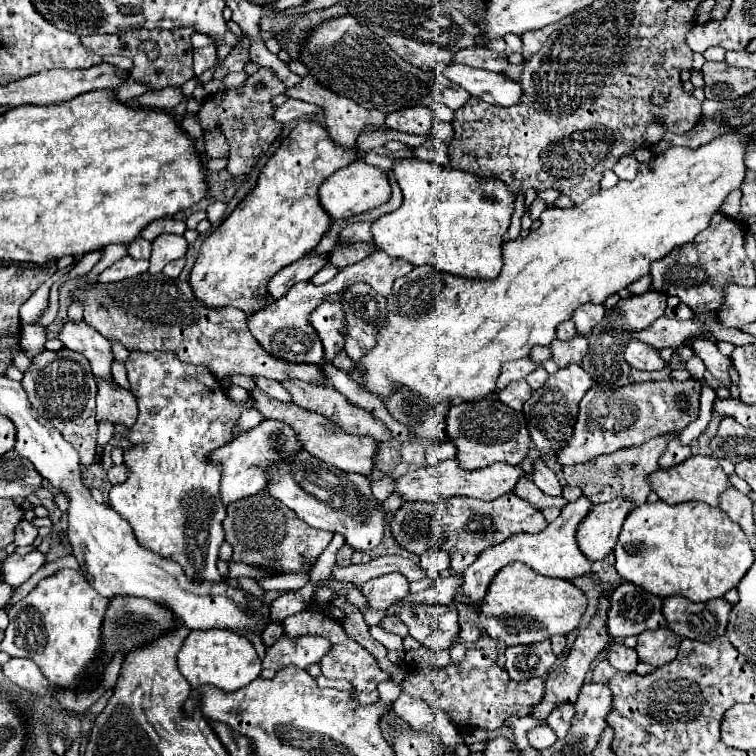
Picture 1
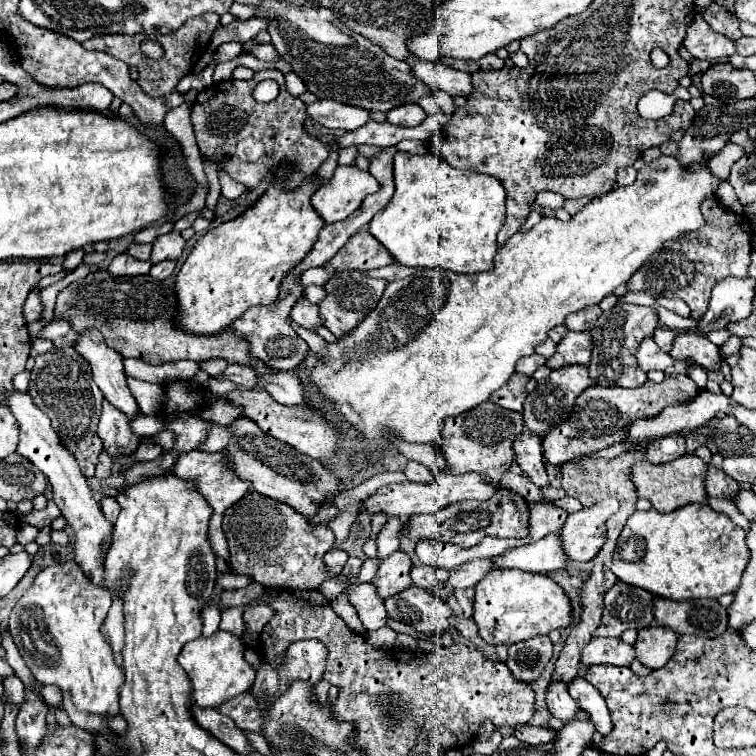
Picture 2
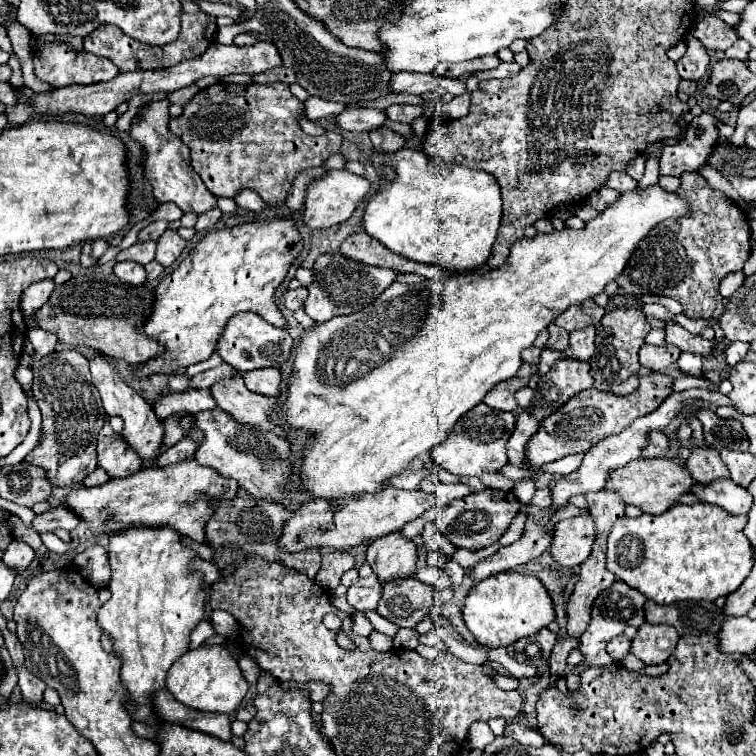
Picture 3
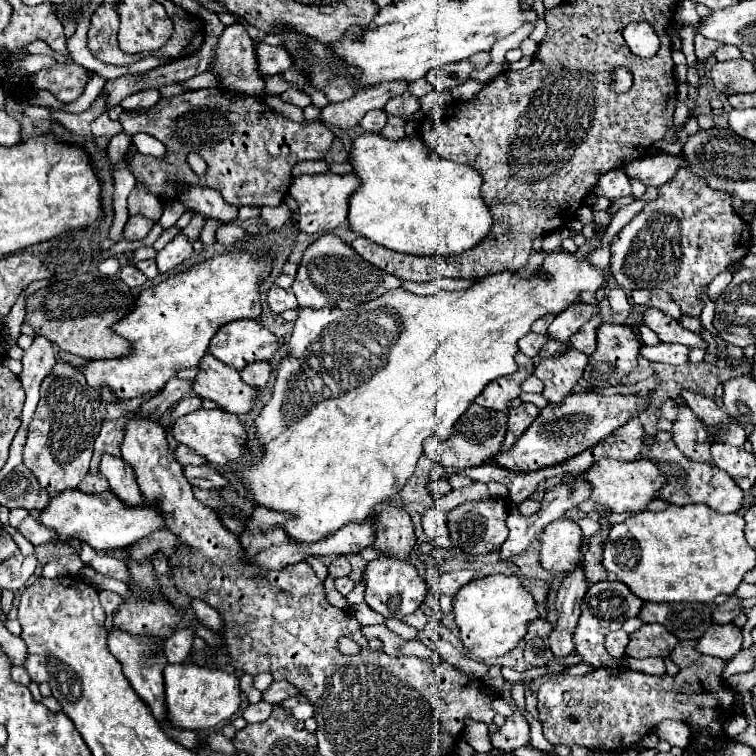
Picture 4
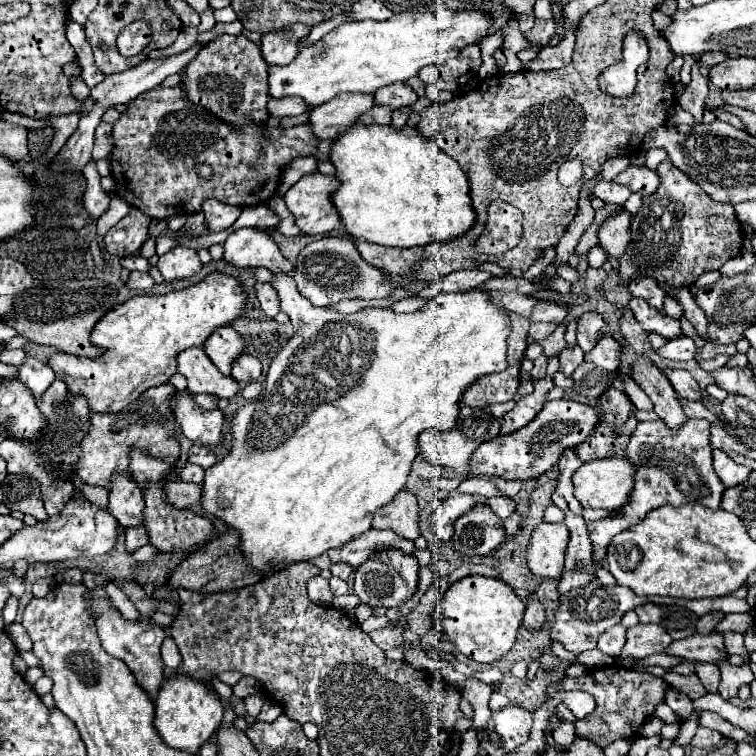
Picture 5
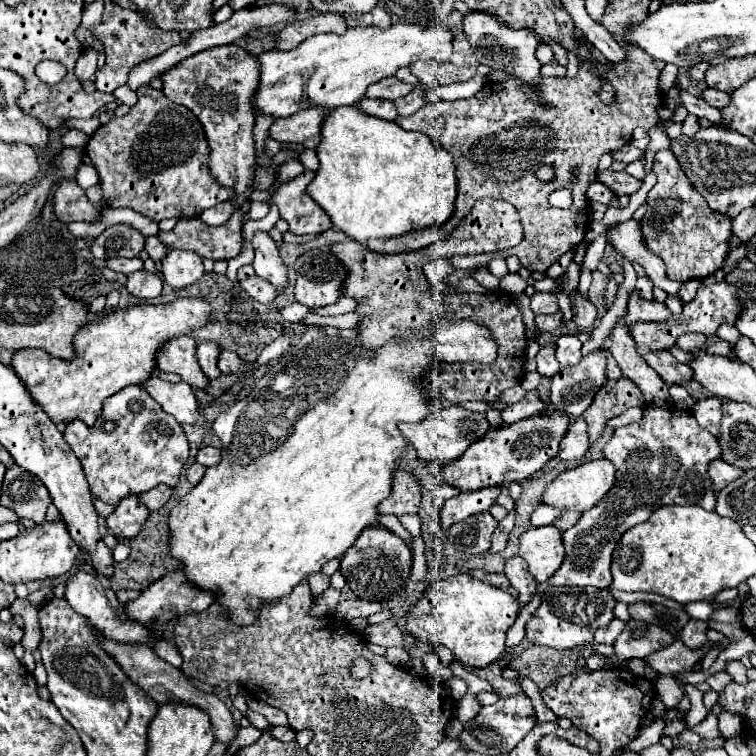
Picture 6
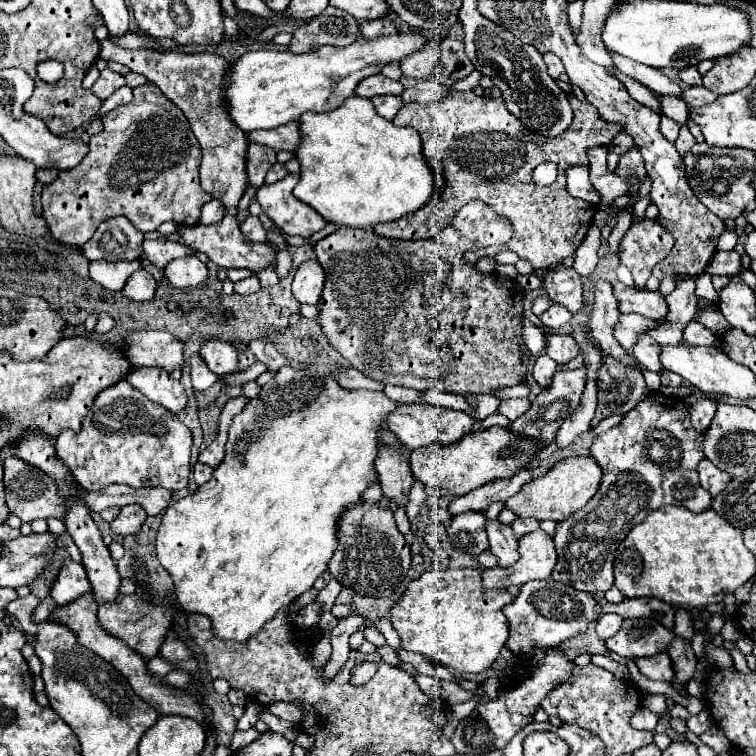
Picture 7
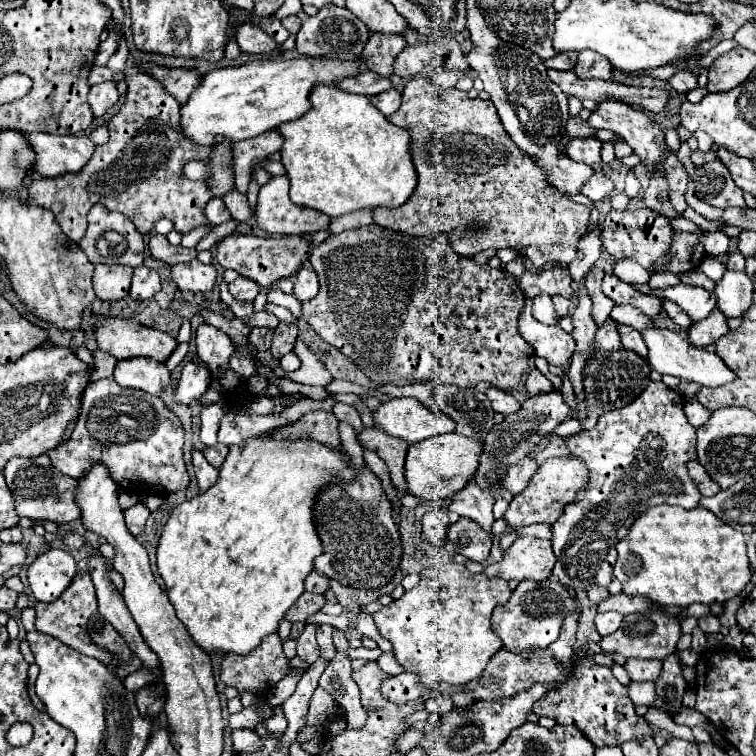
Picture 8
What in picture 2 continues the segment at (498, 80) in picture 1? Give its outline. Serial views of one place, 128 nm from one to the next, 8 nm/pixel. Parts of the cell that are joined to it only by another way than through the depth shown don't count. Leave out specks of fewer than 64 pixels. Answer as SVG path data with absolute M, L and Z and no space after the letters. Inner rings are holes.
M414 62L412 74L426 84L432 92L448 92L450 96L468 96L472 92L472 80L468 72L460 72L444 66L442 62Z

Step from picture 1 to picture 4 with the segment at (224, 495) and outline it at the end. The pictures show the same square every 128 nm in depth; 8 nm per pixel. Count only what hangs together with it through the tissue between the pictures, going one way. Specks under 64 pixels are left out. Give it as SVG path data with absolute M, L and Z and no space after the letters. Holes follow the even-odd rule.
M204 464L204 466L184 466L184 476L188 478L188 482L192 486L198 486L198 488L220 490L220 488L224 488L228 484L228 478L222 476L210 464ZM68 490L60 492L54 500L50 500L48 508L40 514L38 518L40 524L46 524L46 528L54 530L54 542L58 544L68 544L70 538L88 544L90 548L98 552L108 552L108 550L118 550L126 548L140 538L164 530L164 516L158 508L150 508L148 504L142 504L138 508L130 508L122 504L110 490L102 494L84 494L80 490Z

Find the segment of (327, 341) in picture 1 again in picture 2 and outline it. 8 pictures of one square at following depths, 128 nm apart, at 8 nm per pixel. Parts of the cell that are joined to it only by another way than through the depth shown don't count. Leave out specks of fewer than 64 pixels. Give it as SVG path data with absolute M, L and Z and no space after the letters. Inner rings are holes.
M302 296L300 302L294 304L290 316L292 316L294 322L298 322L300 326L304 326L304 328L308 328L308 330L314 330L314 328L322 326L322 324L320 324L320 318L318 318L318 308L316 308L316 304L310 304L306 296Z

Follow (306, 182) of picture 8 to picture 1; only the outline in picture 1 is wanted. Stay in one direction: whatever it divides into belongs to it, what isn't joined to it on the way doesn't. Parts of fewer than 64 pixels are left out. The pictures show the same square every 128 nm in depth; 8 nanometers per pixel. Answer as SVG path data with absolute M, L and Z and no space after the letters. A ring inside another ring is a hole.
M400 158L394 164L394 178L404 194L402 206L390 214L380 216L372 222L372 240L392 258L408 260L412 266L430 264L438 270L450 272L462 278L484 278L494 280L502 270L502 236L510 228L510 216L514 212L514 196L502 180L486 176L474 176L470 172L454 170L436 162L418 158Z

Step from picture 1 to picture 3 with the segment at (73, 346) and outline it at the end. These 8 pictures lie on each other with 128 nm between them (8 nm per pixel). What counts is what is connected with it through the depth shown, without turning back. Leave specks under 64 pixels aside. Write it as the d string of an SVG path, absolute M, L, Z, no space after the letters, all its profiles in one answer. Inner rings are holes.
M94 358L94 360L90 360L90 372L92 372L92 384L100 392L106 414L108 416L120 416L124 420L124 430L122 430L120 436L126 440L126 444L130 448L134 448L134 452L138 452L138 456L142 458L144 468L146 466L148 468L156 466L156 458L158 458L160 448L162 448L164 428L162 428L160 420L156 418L152 406L138 392L134 392L128 384L122 382L122 378L118 376L118 370L112 364L108 364L100 358Z

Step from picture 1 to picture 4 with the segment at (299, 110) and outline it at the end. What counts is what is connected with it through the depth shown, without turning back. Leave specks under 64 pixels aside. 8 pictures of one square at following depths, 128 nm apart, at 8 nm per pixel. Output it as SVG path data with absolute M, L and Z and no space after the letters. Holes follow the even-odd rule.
M372 110L372 112L366 112L366 116L360 122L360 128L364 132L380 132L386 120L388 120L388 114L384 110Z

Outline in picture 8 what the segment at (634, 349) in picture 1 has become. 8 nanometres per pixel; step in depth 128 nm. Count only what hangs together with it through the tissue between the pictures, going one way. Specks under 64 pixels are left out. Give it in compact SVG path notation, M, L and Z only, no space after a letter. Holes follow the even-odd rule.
M714 308L710 312L710 316L698 324L692 324L688 328L688 336L690 336L690 342L696 346L696 348L704 348L708 344L712 344L714 340L718 340L720 336L728 334L730 332L730 326L728 326L728 318L724 316L724 312L720 312L718 308Z

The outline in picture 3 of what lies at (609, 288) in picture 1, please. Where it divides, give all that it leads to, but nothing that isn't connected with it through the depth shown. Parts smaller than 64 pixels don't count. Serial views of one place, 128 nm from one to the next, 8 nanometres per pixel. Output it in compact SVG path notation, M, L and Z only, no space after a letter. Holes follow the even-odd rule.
M658 184L648 186L644 190L624 192L614 204L610 204L604 212L600 212L598 218L590 220L586 224L586 228L582 228L582 230L562 228L562 230L554 230L552 234L536 234L536 238L532 238L532 240L522 238L520 242L516 242L512 246L508 262L504 266L500 266L498 270L488 270L488 272L480 272L480 274L474 272L468 276L456 276L456 274L440 276L436 280L428 280L428 282L422 282L416 286L406 286L406 284L394 282L390 288L384 290L382 296L378 296L370 306L362 308L360 312L348 314L348 316L334 316L332 320L326 320L324 324L314 324L312 330L306 330L300 336L300 344L298 344L296 356L294 356L294 368L288 378L286 400L276 410L276 420L280 424L288 424L290 428L308 432L308 440L302 448L302 466L298 468L300 488L304 492L308 492L312 498L324 498L324 500L340 500L346 496L358 496L362 492L376 494L376 492L384 490L388 486L388 480L392 476L400 476L402 472L406 472L408 464L418 454L428 452L432 446L442 442L448 436L448 432L454 428L456 420L462 414L466 414L468 410L472 410L476 404L480 404L488 390L492 390L498 382L508 380L518 372L518 368L522 366L520 352L524 348L532 346L532 342L536 340L540 330L548 328L548 324L552 324L556 320L556 316L562 314L570 304L582 304L584 300L594 298L596 294L600 294L604 290L604 286L608 282L616 280L622 274L622 270L626 268L628 258L638 248L638 242L648 236L648 230L652 230L654 224L660 224L668 218L682 218L682 216L686 216L686 212L688 212L688 202L682 200L680 196L676 196L674 192L662 190Z

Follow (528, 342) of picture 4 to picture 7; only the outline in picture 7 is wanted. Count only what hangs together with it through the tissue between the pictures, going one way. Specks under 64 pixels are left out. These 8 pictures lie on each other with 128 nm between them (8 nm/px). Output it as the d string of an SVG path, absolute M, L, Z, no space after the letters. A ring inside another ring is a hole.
M552 304L542 316L540 320L546 324L546 326L552 326L552 328L562 328L566 322L570 322L572 314L562 306L562 304Z

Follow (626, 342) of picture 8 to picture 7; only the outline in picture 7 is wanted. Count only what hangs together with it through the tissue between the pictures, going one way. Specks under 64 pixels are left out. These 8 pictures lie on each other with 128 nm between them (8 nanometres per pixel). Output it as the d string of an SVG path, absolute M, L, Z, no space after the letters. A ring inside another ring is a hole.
M648 334L638 336L638 340L636 340L634 348L632 348L632 356L634 356L646 370L654 370L654 372L660 372L660 370L662 370L658 354L660 354L660 348L658 348L658 344L656 344Z

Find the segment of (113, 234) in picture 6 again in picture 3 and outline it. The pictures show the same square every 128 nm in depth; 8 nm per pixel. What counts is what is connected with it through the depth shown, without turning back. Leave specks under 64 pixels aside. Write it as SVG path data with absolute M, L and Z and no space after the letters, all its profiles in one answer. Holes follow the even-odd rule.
M158 220L158 222L150 222L146 228L142 228L138 232L138 242L146 242L146 240L158 240L162 236L162 232L166 230L166 222Z

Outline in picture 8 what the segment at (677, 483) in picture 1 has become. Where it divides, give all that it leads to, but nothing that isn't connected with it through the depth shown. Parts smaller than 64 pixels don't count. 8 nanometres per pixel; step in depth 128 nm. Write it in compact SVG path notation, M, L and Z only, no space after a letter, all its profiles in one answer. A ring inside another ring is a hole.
M566 456L566 458L550 458L542 466L538 466L536 474L532 476L532 482L524 488L524 492L516 494L504 514L504 520L508 526L530 526L536 522L552 524L562 514L564 506L570 504L578 490L582 490L588 482L588 470L580 458Z

